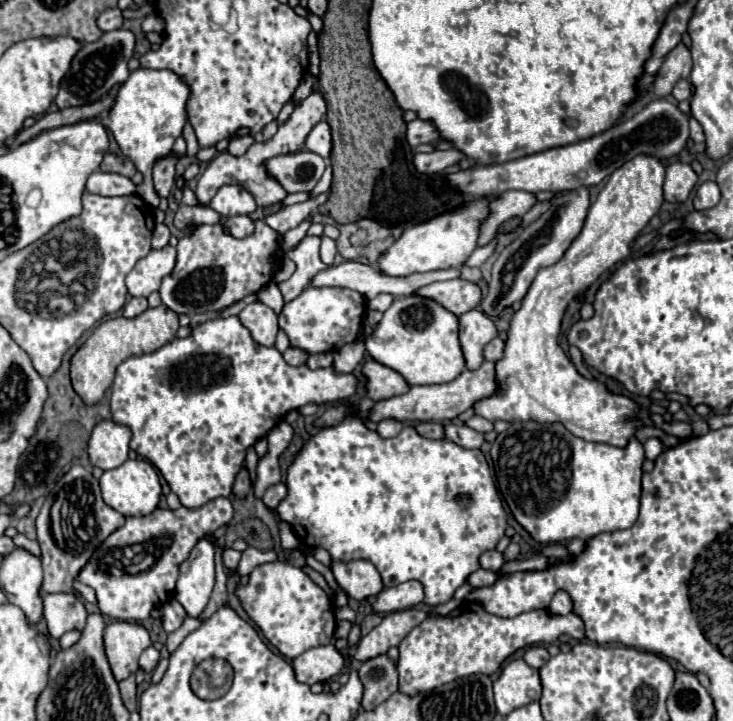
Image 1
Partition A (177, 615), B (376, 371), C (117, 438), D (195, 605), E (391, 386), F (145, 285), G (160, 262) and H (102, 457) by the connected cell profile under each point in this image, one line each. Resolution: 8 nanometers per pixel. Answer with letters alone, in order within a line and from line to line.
A
B E
C H
D
F G

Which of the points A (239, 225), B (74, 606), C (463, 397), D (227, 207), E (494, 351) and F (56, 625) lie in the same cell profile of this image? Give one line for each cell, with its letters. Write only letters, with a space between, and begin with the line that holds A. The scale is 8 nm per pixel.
A
B F
C
D
E

